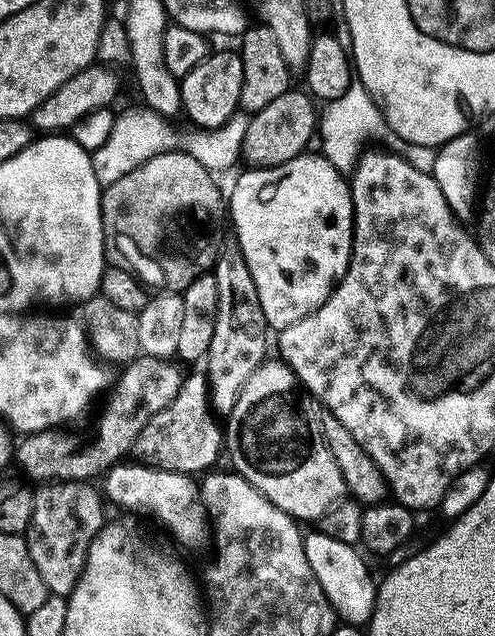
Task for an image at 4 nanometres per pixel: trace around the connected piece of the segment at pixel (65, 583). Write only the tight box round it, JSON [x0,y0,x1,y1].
[24,479,104,597]

